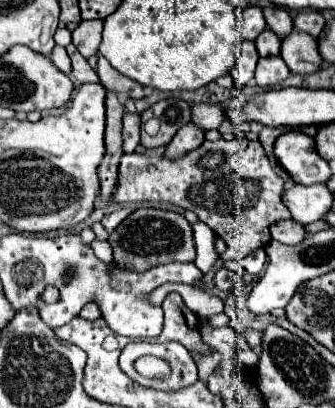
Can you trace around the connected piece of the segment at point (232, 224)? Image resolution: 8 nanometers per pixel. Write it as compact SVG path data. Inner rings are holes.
M245 137L233 141L219 139L203 141L201 147L177 159L167 159L159 151L133 151L123 155L119 163L119 183L111 201L165 201L189 209L227 241L227 251L221 255L221 261L241 261L247 253L271 241L271 223L291 217L281 201L283 185L283 179L273 171L259 141L249 141ZM207 151L227 153L227 165L211 171L197 169L197 159Z

